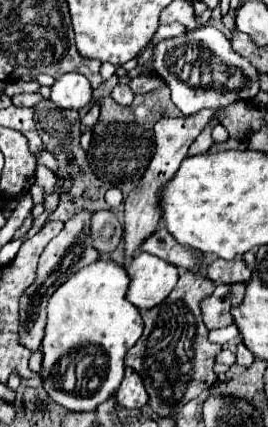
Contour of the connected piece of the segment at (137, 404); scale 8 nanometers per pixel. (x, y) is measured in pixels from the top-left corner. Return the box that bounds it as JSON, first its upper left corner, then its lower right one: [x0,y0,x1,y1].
[117,368,147,410]

